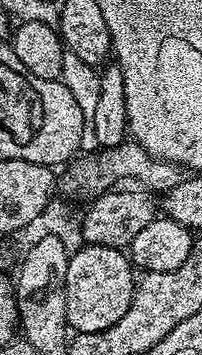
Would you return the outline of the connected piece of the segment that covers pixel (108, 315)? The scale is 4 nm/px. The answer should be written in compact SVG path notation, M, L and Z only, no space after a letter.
M83 245L80 248L70 256L65 276L67 326L75 333L101 333L125 317L125 309L133 301L137 275L130 258L118 247Z

